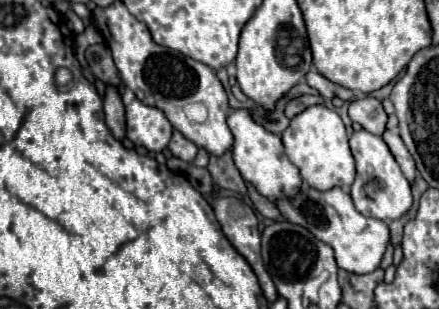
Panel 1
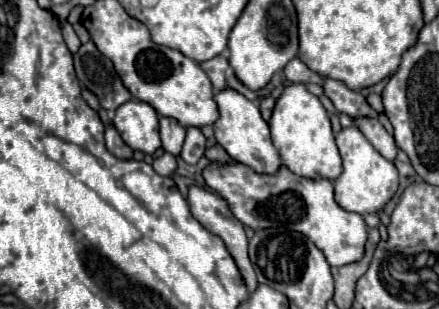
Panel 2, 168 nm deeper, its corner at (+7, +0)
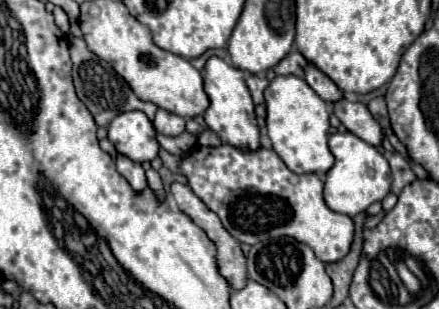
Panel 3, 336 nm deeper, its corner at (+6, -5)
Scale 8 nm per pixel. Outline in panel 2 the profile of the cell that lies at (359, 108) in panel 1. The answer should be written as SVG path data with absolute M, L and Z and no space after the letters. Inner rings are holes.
M324 78L324 94L332 100L332 104L336 106L338 112L348 114L350 118L356 116L376 116L376 112L368 106L366 98L360 92L350 90L348 86L344 86L344 82L332 80L332 78Z

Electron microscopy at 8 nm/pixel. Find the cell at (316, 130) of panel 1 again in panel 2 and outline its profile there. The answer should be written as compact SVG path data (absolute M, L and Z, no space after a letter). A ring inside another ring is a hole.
M304 84L284 86L280 98L276 100L272 118L270 118L272 142L282 158L282 164L288 166L294 174L304 178L328 178L336 180L342 172L342 158L334 142L330 116L318 96L308 92Z

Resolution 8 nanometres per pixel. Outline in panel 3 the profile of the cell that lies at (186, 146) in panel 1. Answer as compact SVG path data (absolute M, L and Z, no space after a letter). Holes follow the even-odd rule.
M157 109L153 125L155 125L157 133L167 135L167 137L177 137L185 131L185 119L181 119L179 115L171 115L163 109Z

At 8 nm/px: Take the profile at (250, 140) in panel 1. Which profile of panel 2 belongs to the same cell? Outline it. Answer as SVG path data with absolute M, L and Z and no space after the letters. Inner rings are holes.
M228 86L222 92L216 92L214 100L216 100L218 112L220 112L218 120L212 124L216 142L220 146L224 146L224 150L230 154L230 158L250 166L256 172L274 174L278 170L278 166L282 164L282 160L280 160L272 140L270 140L268 124L262 120L258 106L254 102L250 102L246 96L242 96L240 92L236 92Z

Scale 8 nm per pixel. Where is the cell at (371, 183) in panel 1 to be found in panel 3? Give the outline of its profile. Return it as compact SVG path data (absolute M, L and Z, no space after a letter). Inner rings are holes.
M333 133L329 137L329 149L335 155L335 165L325 175L325 203L343 215L355 217L363 213L371 203L383 201L391 191L391 169L387 159L369 143L361 141L353 133Z

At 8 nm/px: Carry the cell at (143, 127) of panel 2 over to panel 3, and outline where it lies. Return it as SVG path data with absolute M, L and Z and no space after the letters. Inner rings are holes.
M127 111L109 123L109 141L117 153L143 163L153 161L159 153L157 131L143 111Z

